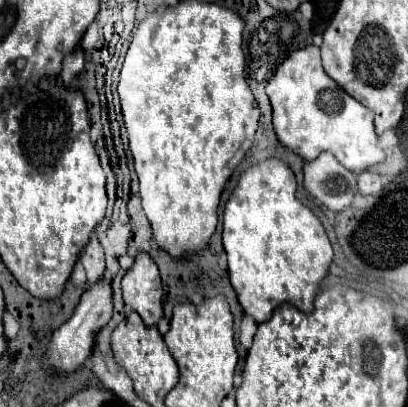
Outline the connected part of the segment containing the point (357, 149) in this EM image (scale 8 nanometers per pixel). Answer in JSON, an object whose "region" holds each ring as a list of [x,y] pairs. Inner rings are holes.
{"region":[[[305,46],[301,50],[291,52],[283,60],[283,64],[277,68],[275,76],[269,80],[265,92],[273,106],[273,126],[275,126],[277,138],[287,150],[299,154],[305,160],[315,160],[317,154],[321,154],[323,150],[331,152],[351,172],[361,172],[361,170],[367,170],[369,166],[383,162],[385,152],[377,144],[377,134],[373,128],[373,112],[365,108],[361,102],[357,102],[355,98],[351,98],[325,74],[317,46]]]}

